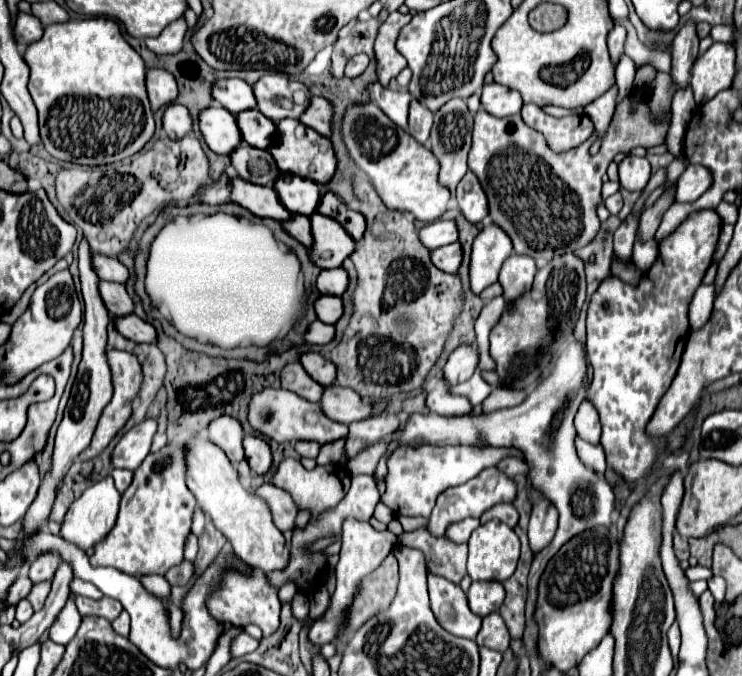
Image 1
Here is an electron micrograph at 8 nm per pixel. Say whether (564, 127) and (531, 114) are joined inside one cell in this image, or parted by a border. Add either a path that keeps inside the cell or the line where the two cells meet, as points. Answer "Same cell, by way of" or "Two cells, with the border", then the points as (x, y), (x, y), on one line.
Same cell, by way of (540, 123), (537, 114)

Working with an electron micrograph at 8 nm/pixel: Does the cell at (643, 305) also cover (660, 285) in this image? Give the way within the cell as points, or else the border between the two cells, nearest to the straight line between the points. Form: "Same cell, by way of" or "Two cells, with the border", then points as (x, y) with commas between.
Same cell, by way of (652, 295)

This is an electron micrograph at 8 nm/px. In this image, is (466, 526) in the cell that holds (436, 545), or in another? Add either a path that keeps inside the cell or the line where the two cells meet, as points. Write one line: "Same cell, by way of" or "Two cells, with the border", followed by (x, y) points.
Two cells, with the border (445, 535), (454, 542), (467, 543)

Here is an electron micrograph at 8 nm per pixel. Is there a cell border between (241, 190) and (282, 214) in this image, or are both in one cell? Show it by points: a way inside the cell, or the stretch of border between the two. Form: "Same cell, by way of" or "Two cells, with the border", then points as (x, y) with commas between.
Same cell, by way of (259, 200)

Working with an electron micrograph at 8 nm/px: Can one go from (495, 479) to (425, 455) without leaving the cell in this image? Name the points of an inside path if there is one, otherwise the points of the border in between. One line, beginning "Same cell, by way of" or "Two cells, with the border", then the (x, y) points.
Two cells, with the border (429, 519), (432, 510), (435, 508), (438, 496), (442, 492), (445, 492), (448, 488), (461, 486), (469, 482), (484, 468), (496, 467)

